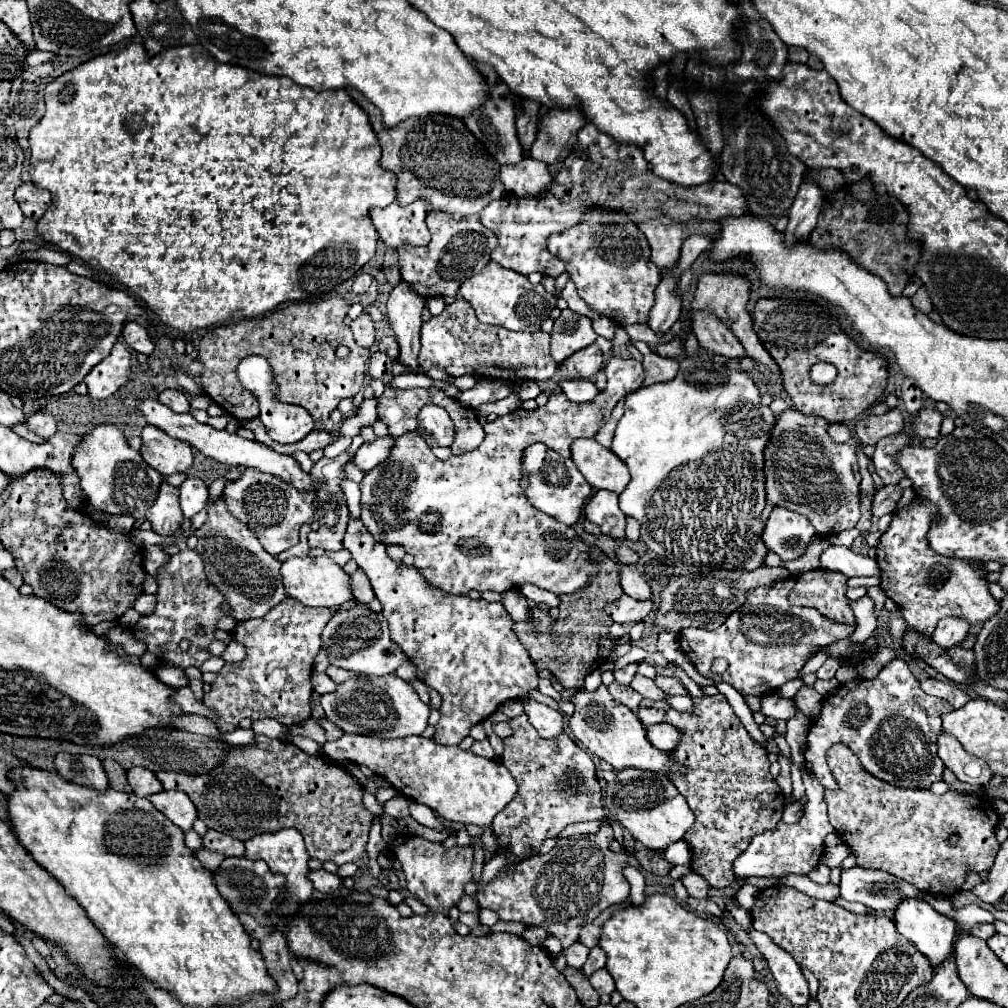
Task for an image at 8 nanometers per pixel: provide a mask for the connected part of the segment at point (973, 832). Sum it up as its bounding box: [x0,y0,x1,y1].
[825,744,1000,896]

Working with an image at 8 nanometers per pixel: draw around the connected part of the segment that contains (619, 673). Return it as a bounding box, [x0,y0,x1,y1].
[615,664,637,684]

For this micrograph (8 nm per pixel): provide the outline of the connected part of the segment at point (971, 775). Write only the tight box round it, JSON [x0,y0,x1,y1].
[937,732,993,786]

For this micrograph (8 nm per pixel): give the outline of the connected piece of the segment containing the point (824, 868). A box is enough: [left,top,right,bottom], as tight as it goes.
[809,862,829,884]

